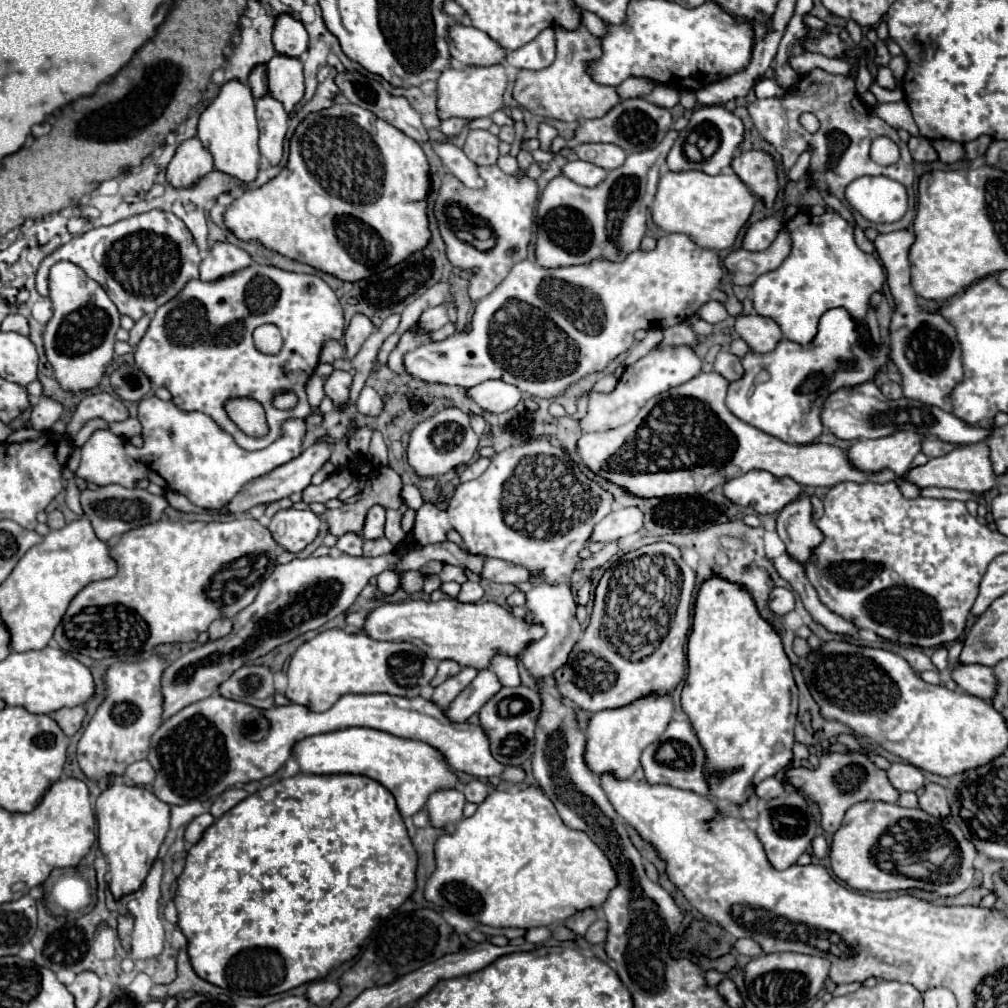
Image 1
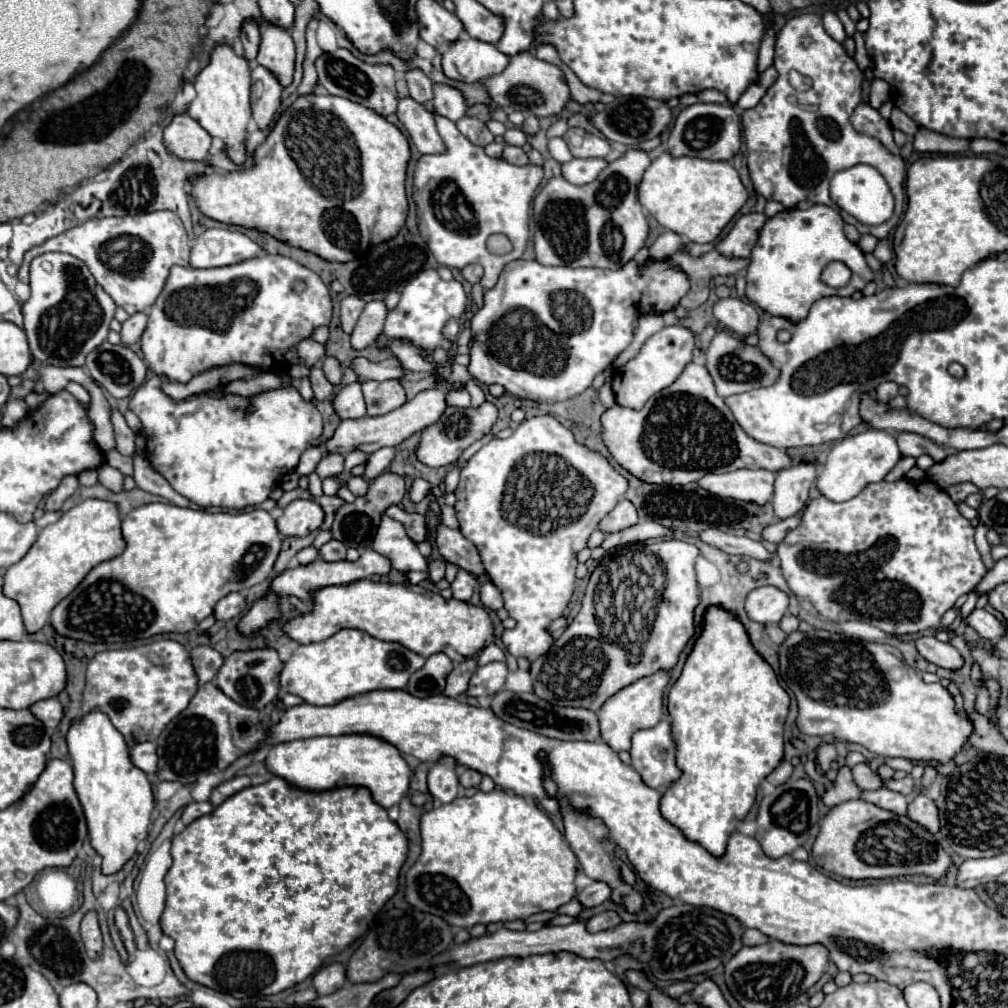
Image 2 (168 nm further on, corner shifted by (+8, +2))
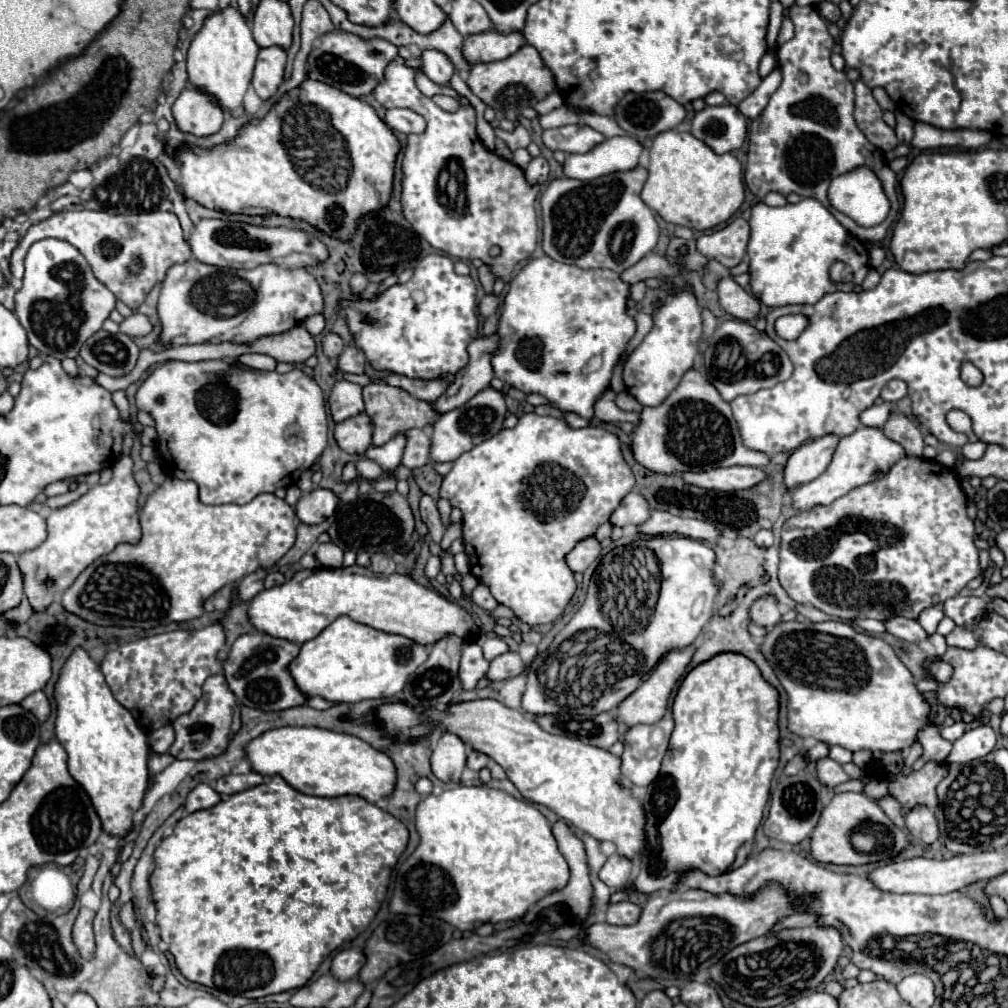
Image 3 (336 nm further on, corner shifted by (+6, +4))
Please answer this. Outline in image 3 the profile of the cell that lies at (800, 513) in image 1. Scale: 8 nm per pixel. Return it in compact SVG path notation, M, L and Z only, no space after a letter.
M830 433L830 435L818 437L818 439L812 439L812 441L800 445L786 463L786 471L784 471L786 487L792 489L796 485L804 485L804 483L816 479L820 473L824 473L824 469L832 461L838 441L840 441L840 437Z

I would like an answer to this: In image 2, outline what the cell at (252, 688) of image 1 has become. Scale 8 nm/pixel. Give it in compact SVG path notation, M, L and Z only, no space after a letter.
M258 649L258 651L246 651L246 653L236 651L224 661L214 683L236 703L244 707L264 709L268 703L278 699L280 671L282 671L282 661L278 659L278 653L274 649Z

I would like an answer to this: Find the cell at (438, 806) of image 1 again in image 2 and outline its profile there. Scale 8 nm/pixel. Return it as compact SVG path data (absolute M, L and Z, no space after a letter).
M442 757L428 771L428 791L438 803L452 803L458 797L460 785L454 767L456 761L452 757Z

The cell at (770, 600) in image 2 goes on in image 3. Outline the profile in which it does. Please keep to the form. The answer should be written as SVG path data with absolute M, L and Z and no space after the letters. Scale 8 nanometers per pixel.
M766 597L766 599L758 599L752 609L750 609L750 619L766 629L772 629L776 623L780 623L780 609L776 599Z

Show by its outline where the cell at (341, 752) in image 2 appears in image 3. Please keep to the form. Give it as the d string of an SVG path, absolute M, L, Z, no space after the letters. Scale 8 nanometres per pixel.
M276 727L260 733L246 745L246 759L252 765L252 771L260 775L280 775L286 783L290 783L294 789L306 795L318 795L318 797L340 797L340 795L358 795L362 799L368 799L370 803L376 803L380 797L388 797L396 787L396 769L392 765L392 759L384 753L368 745L366 741L336 733L320 727Z

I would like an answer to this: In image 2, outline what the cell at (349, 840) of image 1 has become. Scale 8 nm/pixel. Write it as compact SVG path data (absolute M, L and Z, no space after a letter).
M272 777L262 785L246 787L238 791L222 805L218 805L210 815L192 821L180 835L172 839L174 863L166 873L166 909L160 919L162 931L176 941L174 953L188 979L238 999L250 995L274 995L302 983L324 963L326 957L342 953L350 943L360 939L360 935L368 929L374 915L394 897L398 889L398 875L406 861L406 853L408 853L406 835L398 829L394 821L390 821L386 809L372 799L372 793L366 787L336 787L326 791L306 791L292 787L282 777Z

